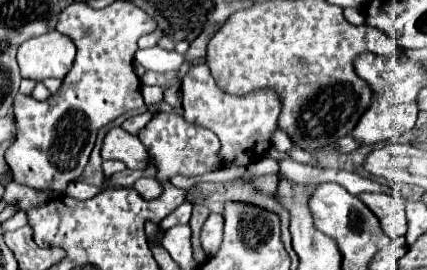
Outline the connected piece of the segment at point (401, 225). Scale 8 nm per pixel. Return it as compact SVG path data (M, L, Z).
M363 193L359 199L379 217L383 231L395 239L405 237L407 233L407 217L405 217L405 201L393 199L383 193Z

